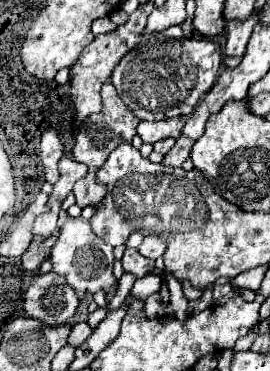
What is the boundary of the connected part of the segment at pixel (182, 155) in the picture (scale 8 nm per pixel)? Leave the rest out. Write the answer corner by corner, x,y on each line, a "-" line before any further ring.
180,137
178,141
176,141
176,145
164,155
164,161
162,161
162,165
170,165
170,167
180,167
186,159
188,159
188,155
190,155
190,149
192,149
192,145
194,145
194,141
192,139
188,139
188,137

